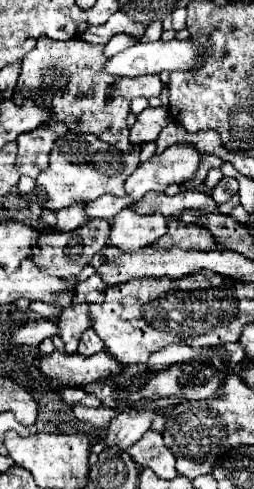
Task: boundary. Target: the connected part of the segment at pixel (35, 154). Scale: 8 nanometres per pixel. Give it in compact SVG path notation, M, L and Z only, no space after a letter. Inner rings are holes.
M57 122L53 126L39 126L29 134L17 138L17 170L29 178L35 178L41 170L49 166L49 150L53 142L67 132L67 126Z

